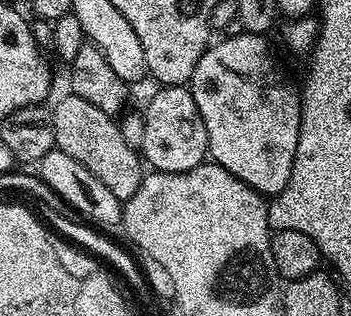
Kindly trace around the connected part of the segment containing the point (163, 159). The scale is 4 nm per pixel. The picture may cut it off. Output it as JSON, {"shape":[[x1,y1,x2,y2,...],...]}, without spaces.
{"shape":[[168,85,157,90,144,108,144,143,141,156,151,170,159,173,183,173,203,164,208,157,208,135,200,107,186,85]]}

